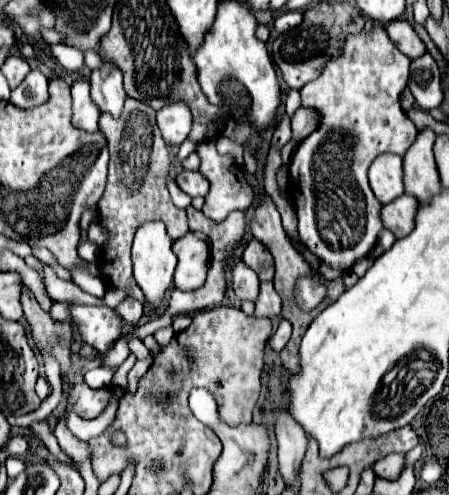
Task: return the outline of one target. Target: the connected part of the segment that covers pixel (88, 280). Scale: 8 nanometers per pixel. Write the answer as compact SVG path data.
M82 261L78 267L72 269L72 281L86 293L94 295L94 297L104 297L106 293L106 285L102 285L100 277L94 277L88 271L88 261Z

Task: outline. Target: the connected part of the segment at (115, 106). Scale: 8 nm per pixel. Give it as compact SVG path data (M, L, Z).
M102 65L102 69L92 71L90 97L100 111L118 119L126 101L126 93L122 89L122 73L118 73L118 69L112 65Z

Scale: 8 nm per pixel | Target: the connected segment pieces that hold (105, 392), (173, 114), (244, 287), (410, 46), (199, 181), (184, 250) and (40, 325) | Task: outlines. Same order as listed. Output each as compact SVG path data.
M85 383L72 385L68 391L68 409L82 419L94 419L106 409L112 393L108 387L91 389Z
M176 101L176 103L164 105L156 113L156 123L168 145L180 145L192 129L192 113L186 107L186 103Z
M238 261L234 267L232 267L232 285L234 285L234 293L240 297L240 299L246 299L246 301L256 301L258 297L258 287L260 287L260 279L258 275L246 267L242 261Z
M392 21L386 27L390 39L394 41L394 45L410 59L422 57L426 53L426 45L422 43L422 39L414 33L412 25L408 21Z
M182 171L176 177L176 185L190 197L204 197L210 187L210 183L198 171Z
M188 231L182 239L174 241L172 251L178 257L178 267L174 273L174 285L180 291L194 291L198 289L208 275L208 261L210 249L202 233Z
M28 287L22 289L22 305L24 317L32 329L32 339L40 353L50 347L52 357L60 363L62 377L70 369L70 343L72 343L72 325L68 321L54 321L34 299Z

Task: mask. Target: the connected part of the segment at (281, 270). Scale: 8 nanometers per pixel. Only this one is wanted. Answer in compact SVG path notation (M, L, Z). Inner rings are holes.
M264 195L264 197L262 197L262 203L260 203L258 207L254 207L254 215L252 215L252 221L250 221L250 229L252 229L252 235L272 253L272 257L274 257L274 261L276 261L274 287L276 287L276 291L282 299L281 315L284 319L288 319L288 321L292 323L292 337L290 337L288 345L280 351L280 359L282 359L284 369L288 369L290 373L296 373L296 371L298 371L298 345L300 345L302 335L306 333L306 329L308 329L308 325L314 321L314 317L316 317L322 309L326 309L330 303L334 303L334 301L344 293L346 287L344 287L342 277L338 277L338 279L334 279L334 281L324 281L326 287L328 287L328 295L326 295L326 299L322 301L322 305L316 307L316 309L310 311L310 313L302 313L302 311L298 309L298 305L294 303L294 285L296 285L296 279L298 279L298 277L308 275L308 273L314 273L314 271L310 269L310 265L304 261L304 257L298 253L298 249L296 249L296 247L290 243L290 239L286 237L286 233L284 233L284 229L282 229L282 223L280 223L280 213L278 213L276 205L272 203L272 199L270 199L268 195Z

